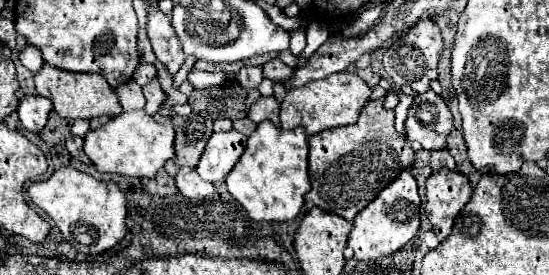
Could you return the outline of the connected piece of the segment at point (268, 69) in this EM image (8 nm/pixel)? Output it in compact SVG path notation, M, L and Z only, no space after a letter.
M270 59L268 63L264 63L264 75L272 81L290 81L292 77L292 67L288 67L286 63L282 63L280 59Z

